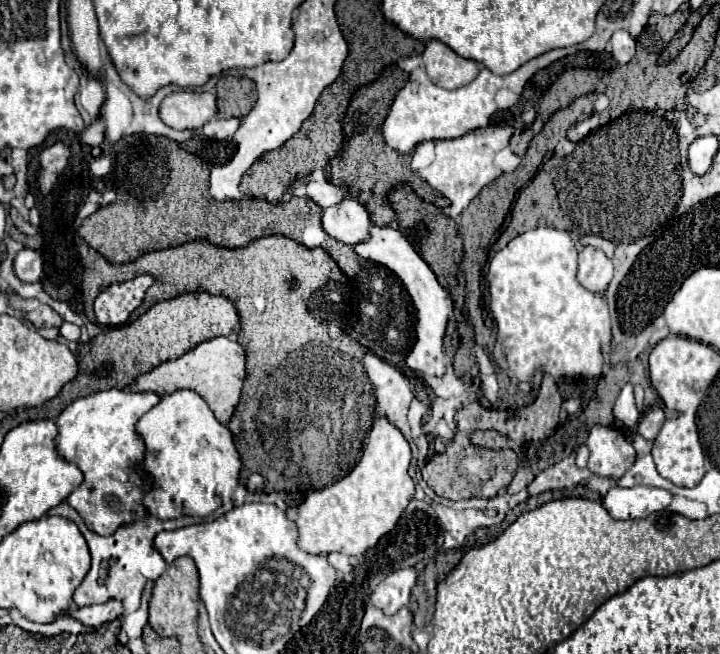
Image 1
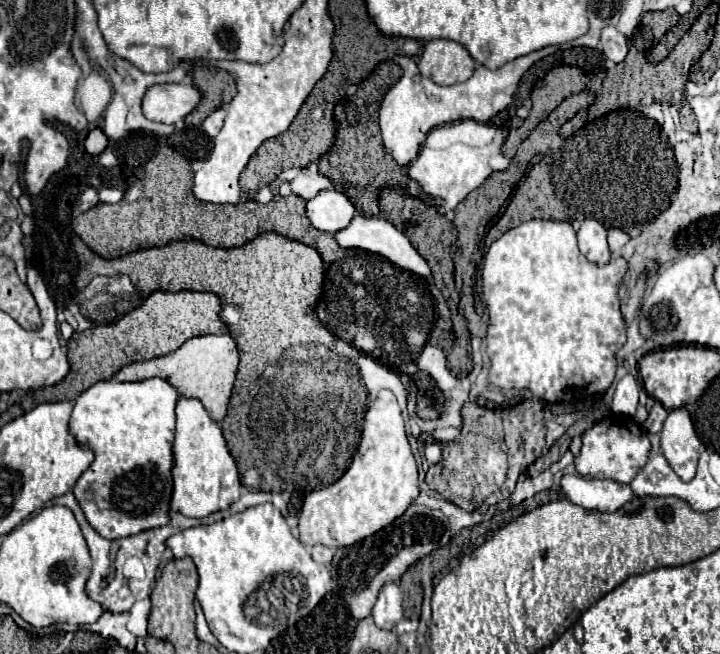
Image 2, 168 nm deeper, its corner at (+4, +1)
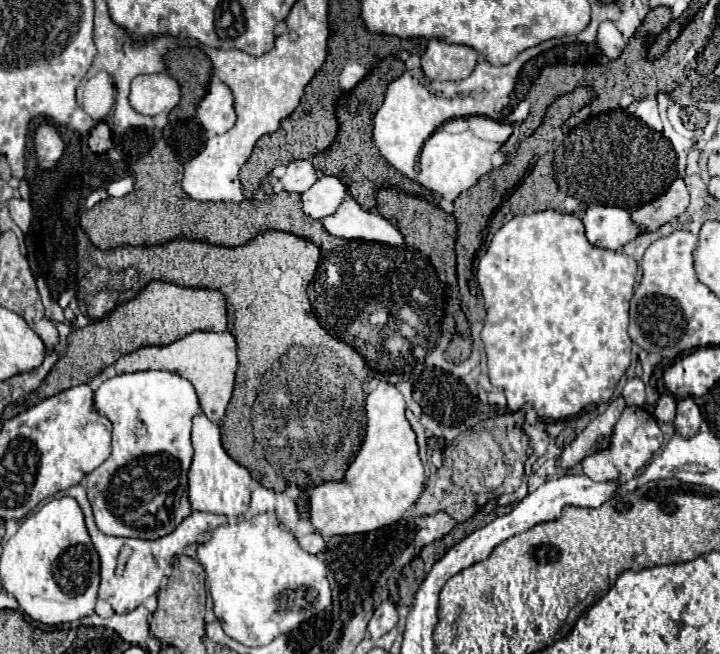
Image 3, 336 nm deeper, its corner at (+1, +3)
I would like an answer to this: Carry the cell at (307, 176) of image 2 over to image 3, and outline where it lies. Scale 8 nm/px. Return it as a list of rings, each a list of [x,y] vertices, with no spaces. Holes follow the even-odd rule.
[[[291,161],[287,165],[279,165],[273,169],[271,175],[277,178],[273,185],[275,193],[283,190],[305,193],[317,181],[317,171],[309,161]]]

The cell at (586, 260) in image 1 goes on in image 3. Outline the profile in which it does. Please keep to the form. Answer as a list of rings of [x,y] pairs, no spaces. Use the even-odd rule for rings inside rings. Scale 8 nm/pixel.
[[[591,207],[583,215],[585,235],[593,247],[617,251],[637,237],[631,215],[619,207]]]

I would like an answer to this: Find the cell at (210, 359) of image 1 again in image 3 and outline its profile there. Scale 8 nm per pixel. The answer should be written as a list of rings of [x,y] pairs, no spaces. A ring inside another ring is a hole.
[[[193,331],[193,333],[185,335],[183,339],[171,343],[171,345],[143,347],[143,349],[137,349],[133,353],[127,353],[127,355],[119,357],[111,367],[107,367],[99,377],[105,381],[105,379],[115,377],[115,375],[137,373],[137,371],[147,371],[147,369],[177,373],[177,375],[181,375],[181,377],[185,377],[187,381],[193,383],[203,413],[211,421],[221,423],[221,419],[225,415],[225,409],[227,409],[227,403],[229,403],[231,393],[233,393],[233,385],[235,385],[235,371],[237,371],[235,349],[237,349],[235,337],[229,331],[225,331],[225,333]]]

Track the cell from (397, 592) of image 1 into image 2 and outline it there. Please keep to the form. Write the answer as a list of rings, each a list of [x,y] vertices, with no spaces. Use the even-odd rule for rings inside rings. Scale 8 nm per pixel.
[[[396,583],[382,587],[372,617],[380,629],[392,629],[402,619],[402,593]]]

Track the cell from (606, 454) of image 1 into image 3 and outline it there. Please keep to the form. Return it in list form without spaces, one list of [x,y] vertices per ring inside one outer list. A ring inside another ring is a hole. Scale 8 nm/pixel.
[[[625,407],[619,421],[613,427],[609,447],[595,451],[583,459],[583,473],[593,481],[629,481],[641,475],[641,471],[651,463],[653,453],[661,447],[663,433],[651,413],[641,407]]]

